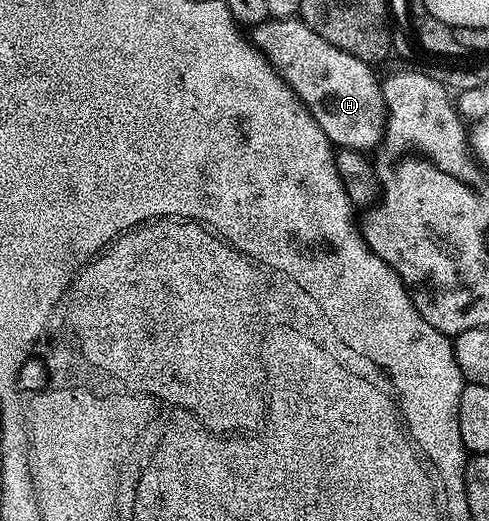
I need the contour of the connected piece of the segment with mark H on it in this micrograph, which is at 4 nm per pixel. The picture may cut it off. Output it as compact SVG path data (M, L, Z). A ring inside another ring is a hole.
M277 17L263 21L261 25L253 25L250 29L250 40L259 49L272 65L280 78L296 93L296 98L310 111L310 115L322 127L333 146L342 149L359 149L372 151L380 144L384 135L384 90L381 78L376 78L376 73L369 62L358 59L338 47L334 43L326 43L318 31L314 31L305 21L296 17Z

